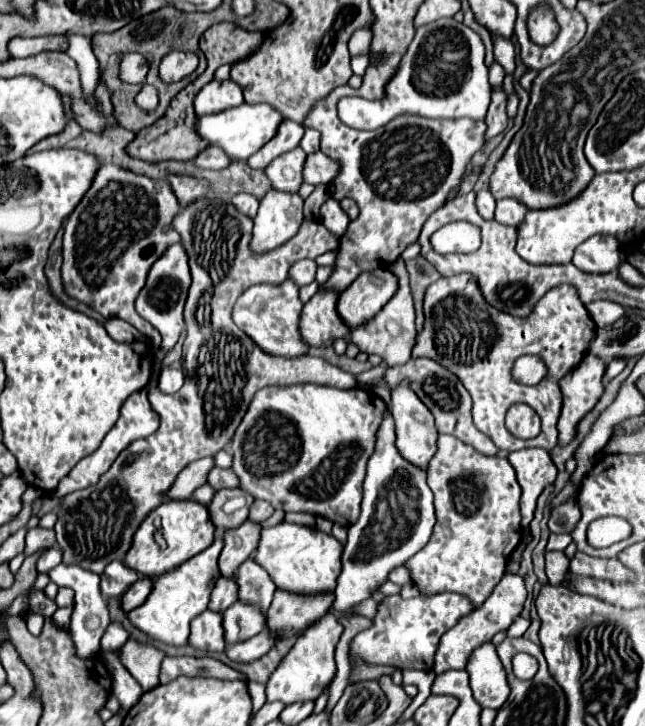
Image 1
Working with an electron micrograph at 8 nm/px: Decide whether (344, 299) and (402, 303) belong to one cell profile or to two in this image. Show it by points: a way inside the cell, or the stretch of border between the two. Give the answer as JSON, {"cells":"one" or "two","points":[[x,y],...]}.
{"cells":"two","points":[[352,329],[371,320],[398,293],[398,275],[388,267]]}

